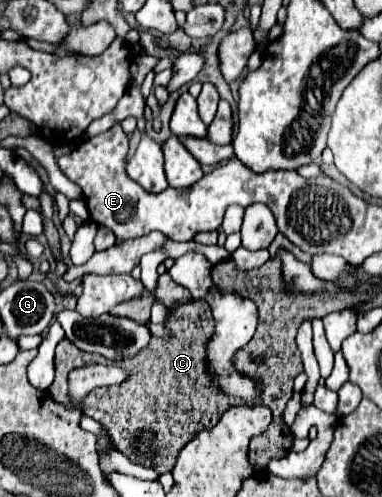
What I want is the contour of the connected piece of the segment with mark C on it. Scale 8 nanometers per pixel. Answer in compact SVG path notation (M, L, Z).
M192 300L176 306L168 312L166 324L170 338L152 336L142 354L122 362L130 368L128 384L96 388L82 402L84 416L100 422L114 446L126 454L132 462L158 470L160 474L170 472L176 464L176 456L200 430L212 428L226 408L238 404L238 398L222 394L214 386L212 374L206 366L206 344L214 334L212 310L202 300Z

